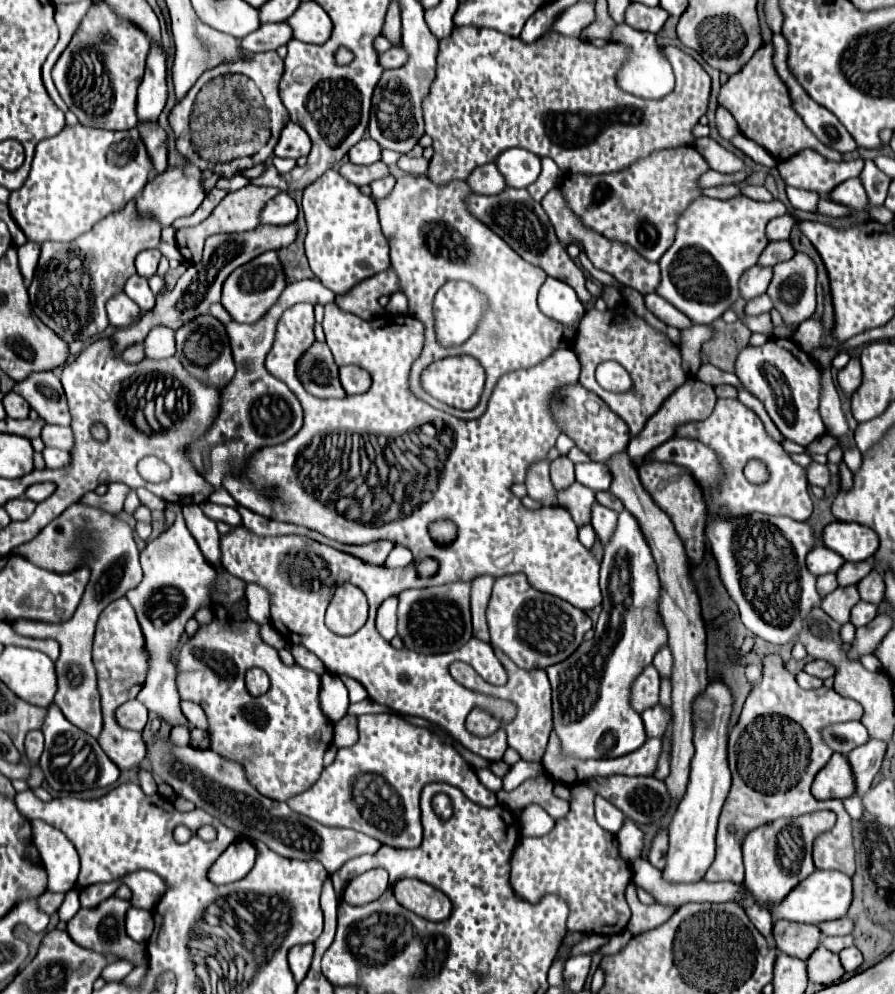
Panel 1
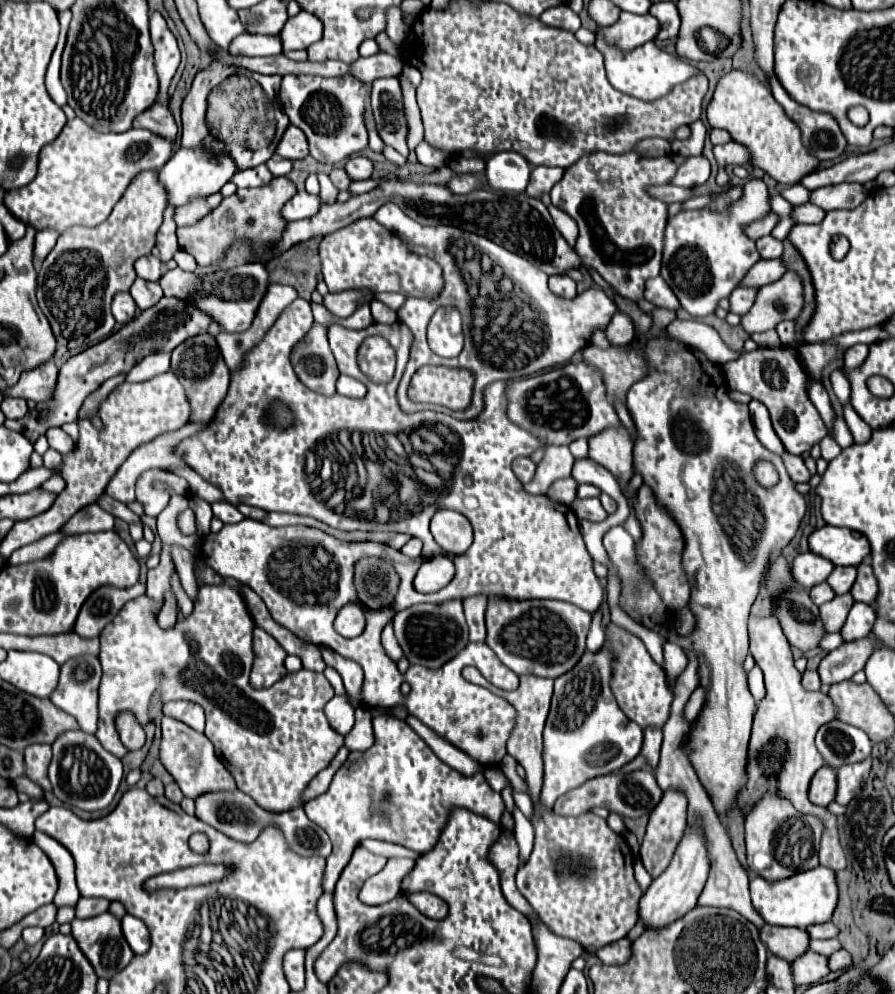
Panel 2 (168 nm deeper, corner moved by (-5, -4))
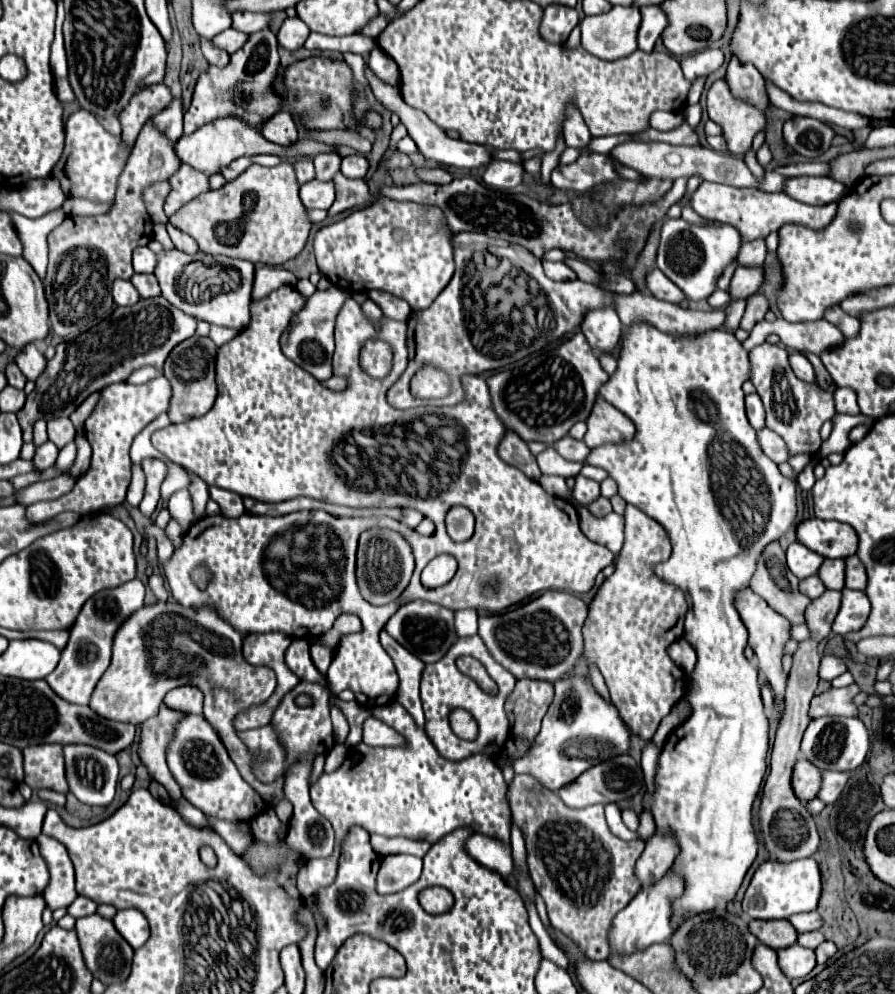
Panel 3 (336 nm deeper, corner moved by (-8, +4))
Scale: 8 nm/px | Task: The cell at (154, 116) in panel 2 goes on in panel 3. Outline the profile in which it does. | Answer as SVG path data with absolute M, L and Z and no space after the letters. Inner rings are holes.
M163 83L147 85L143 87L143 91L135 93L131 103L127 103L127 107L123 107L123 111L119 113L123 145L125 147L133 145L143 123L151 119L151 115L163 111L169 105L169 101L171 101L171 91Z

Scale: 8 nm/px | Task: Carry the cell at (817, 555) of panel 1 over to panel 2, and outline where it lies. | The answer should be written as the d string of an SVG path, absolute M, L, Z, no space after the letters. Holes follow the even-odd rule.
M812 551L802 553L792 561L792 575L804 589L812 589L816 583L826 581L832 571L834 563L820 555L814 555Z

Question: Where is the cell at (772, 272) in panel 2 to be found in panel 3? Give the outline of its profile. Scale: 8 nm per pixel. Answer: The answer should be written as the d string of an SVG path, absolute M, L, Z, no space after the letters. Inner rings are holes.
M737 267L731 283L729 283L729 297L731 299L747 299L753 295L759 285L763 283L763 269L751 269L751 267Z

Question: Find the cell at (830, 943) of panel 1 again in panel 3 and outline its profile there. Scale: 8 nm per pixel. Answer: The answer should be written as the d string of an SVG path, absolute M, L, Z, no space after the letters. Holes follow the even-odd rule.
M809 931L809 933L801 933L797 937L797 943L803 945L803 947L809 947L809 949L815 949L819 943L823 943L825 937L819 933L819 931Z

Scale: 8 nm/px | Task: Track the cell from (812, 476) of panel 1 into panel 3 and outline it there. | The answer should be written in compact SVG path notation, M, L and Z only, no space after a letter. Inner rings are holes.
M763 427L757 431L757 439L759 439L759 445L763 449L763 453L773 459L775 463L781 463L781 461L789 461L789 453L787 453L787 447L783 443L783 439L779 439L779 435L775 435L771 429Z

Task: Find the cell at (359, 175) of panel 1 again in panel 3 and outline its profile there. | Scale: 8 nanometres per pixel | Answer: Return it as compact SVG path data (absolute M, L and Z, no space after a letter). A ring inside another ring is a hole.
M321 153L317 157L313 157L313 163L317 165L315 167L315 179L319 181L331 181L331 177L339 171L339 165L341 165L341 157L337 153Z

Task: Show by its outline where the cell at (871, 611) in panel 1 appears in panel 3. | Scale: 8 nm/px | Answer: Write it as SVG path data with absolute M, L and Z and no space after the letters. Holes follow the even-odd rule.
M845 587L841 593L843 593L841 607L833 621L833 633L837 633L837 635L859 631L865 625L867 615L871 611L869 599L863 591L853 591L853 589Z

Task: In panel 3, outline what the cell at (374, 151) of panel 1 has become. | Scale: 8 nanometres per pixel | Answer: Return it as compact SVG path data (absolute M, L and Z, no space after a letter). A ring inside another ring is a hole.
M349 155L341 161L341 173L349 179L365 179L369 163L363 155Z

